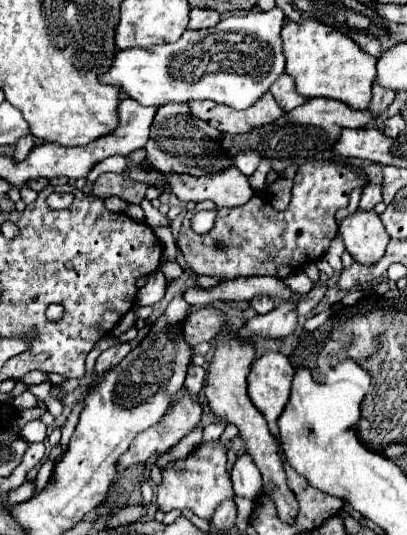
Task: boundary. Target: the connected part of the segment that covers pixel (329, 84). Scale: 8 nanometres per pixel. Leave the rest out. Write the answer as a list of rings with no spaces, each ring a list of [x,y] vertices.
[[[300,20],[300,22],[290,22],[282,28],[282,40],[284,40],[284,56],[286,56],[286,74],[294,78],[296,90],[302,96],[340,100],[354,110],[364,110],[370,104],[376,58],[366,54],[350,36],[342,34],[336,26],[322,24],[318,20]]]

